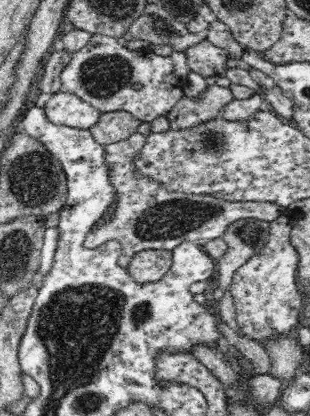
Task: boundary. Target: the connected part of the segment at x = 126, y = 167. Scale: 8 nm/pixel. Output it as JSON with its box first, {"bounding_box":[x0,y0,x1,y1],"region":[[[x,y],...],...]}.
{"bounding_box":[83,133,283,267],"region":[[[136,133],[104,149],[104,162],[108,166],[109,181],[116,194],[116,201],[106,217],[96,223],[84,237],[83,246],[95,249],[104,241],[114,239],[122,246],[119,264],[127,267],[136,253],[145,250],[166,249],[172,252],[184,241],[201,242],[221,238],[226,227],[238,219],[263,219],[270,222],[280,215],[283,207],[270,202],[229,202],[212,195],[194,195],[164,190],[153,181],[134,175],[132,157],[144,146],[145,135]]]}

